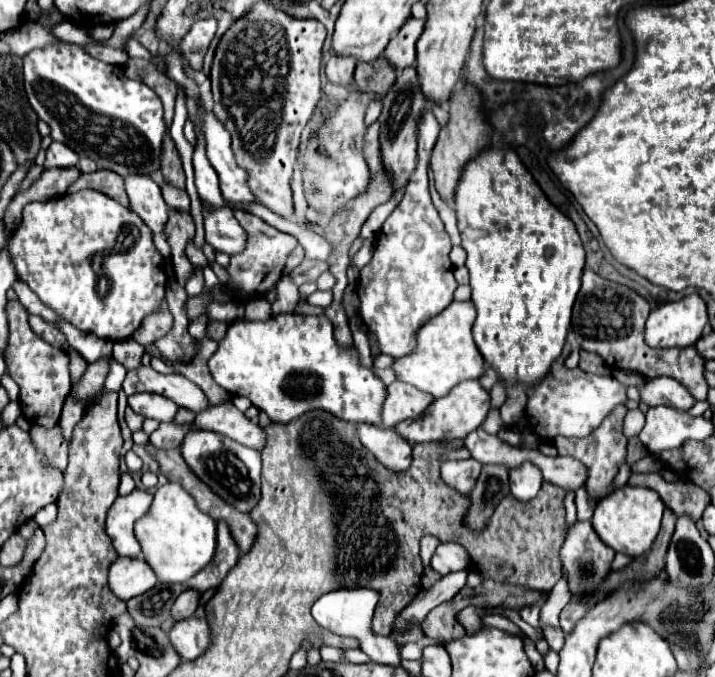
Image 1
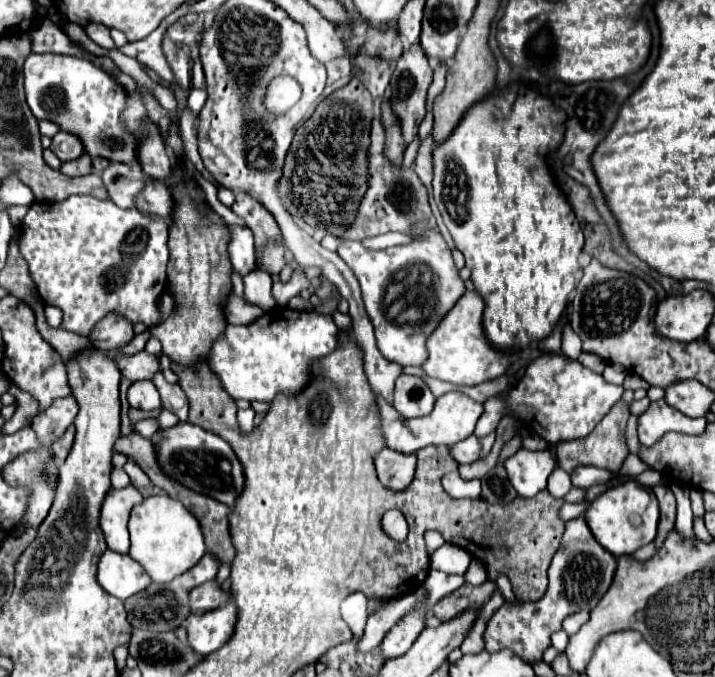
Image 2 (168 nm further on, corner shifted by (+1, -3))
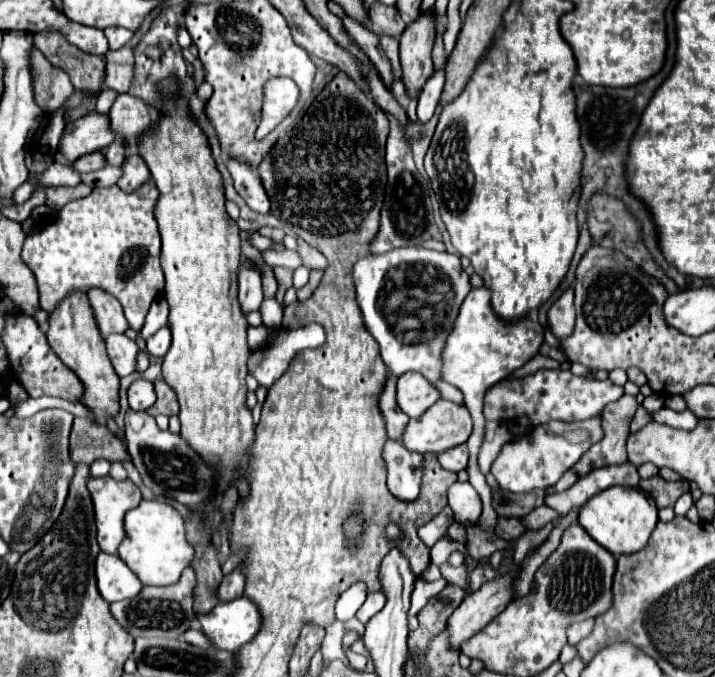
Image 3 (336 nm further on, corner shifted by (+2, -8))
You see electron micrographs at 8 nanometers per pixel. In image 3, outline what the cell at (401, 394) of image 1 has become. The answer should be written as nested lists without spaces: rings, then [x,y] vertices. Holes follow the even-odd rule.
[[[403,373],[397,379],[397,403],[409,417],[419,417],[439,397],[439,391],[421,373]]]

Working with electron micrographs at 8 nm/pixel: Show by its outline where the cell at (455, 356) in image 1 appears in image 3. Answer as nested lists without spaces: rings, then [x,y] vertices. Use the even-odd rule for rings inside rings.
[[[479,287],[479,289],[471,289],[467,299],[463,301],[457,323],[455,323],[455,327],[447,339],[445,351],[443,351],[443,381],[451,383],[463,391],[465,407],[469,409],[469,413],[473,417],[473,433],[467,441],[469,455],[471,455],[467,473],[469,473],[469,483],[475,487],[475,491],[479,493],[479,497],[483,501],[483,513],[479,519],[489,523],[487,527],[495,525],[497,511],[491,505],[491,499],[493,499],[491,487],[487,485],[487,481],[477,465],[477,451],[481,447],[483,427],[485,427],[483,395],[491,385],[509,377],[515,369],[523,367],[531,357],[535,357],[539,353],[539,347],[543,345],[543,341],[545,341],[543,327],[539,321],[533,321],[531,317],[503,321],[501,317],[495,315],[495,311],[491,307],[491,291],[487,287]]]

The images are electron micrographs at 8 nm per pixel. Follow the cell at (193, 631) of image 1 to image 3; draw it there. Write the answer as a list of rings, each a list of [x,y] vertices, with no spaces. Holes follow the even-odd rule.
[[[249,597],[219,603],[211,613],[197,617],[213,647],[237,651],[261,629],[259,607]]]

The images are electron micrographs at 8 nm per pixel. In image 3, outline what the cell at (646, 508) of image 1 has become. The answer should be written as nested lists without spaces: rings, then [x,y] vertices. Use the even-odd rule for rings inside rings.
[[[609,487],[593,495],[593,499],[579,509],[579,525],[615,557],[635,553],[645,547],[657,521],[657,505],[637,487]]]

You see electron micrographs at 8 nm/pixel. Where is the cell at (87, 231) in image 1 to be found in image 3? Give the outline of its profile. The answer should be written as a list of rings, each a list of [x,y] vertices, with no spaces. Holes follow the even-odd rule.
[[[147,181],[131,193],[121,191],[117,185],[97,187],[87,197],[67,203],[57,213],[57,217],[47,219],[47,223],[43,223],[37,233],[25,239],[21,249],[21,259],[25,259],[25,265],[29,265],[37,281],[39,307],[49,313],[53,311],[53,305],[59,303],[69,291],[73,289],[87,291],[89,287],[101,287],[119,299],[125,317],[129,321],[129,327],[141,331],[149,305],[153,303],[155,297],[163,293],[165,286],[163,269],[159,265],[161,239],[153,209],[155,209],[155,183]]]

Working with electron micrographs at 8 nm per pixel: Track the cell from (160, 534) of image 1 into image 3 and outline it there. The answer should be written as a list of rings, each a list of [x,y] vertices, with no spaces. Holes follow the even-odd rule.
[[[141,501],[139,507],[127,511],[125,515],[125,539],[121,541],[117,555],[143,585],[173,585],[181,577],[181,571],[189,565],[193,549],[185,537],[185,523],[171,505]]]

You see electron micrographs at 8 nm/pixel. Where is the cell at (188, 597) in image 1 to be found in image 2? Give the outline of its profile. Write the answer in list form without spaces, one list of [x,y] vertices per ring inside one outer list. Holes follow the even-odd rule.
[[[206,582],[190,592],[190,612],[208,612],[220,608],[230,600],[228,592],[222,592],[218,582]]]

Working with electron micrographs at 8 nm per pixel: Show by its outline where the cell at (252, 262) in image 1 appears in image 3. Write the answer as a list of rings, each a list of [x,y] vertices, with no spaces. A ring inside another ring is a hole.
[[[233,157],[227,159],[227,169],[233,177],[237,193],[247,201],[247,205],[257,213],[269,213],[269,199],[257,171],[243,159]]]

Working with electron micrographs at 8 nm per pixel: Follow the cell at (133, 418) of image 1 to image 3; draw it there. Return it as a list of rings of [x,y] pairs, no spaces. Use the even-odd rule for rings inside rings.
[[[159,381],[159,383],[155,383],[155,392],[157,400],[153,406],[147,409],[149,415],[153,415],[153,417],[157,417],[158,415],[171,417],[171,415],[179,413],[179,403],[175,399],[173,389],[169,389],[163,381]]]

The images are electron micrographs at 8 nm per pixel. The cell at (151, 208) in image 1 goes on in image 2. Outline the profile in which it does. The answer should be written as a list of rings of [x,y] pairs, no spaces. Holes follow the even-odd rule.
[[[134,162],[134,166],[108,166],[100,176],[116,206],[136,208],[136,198],[146,186],[146,176],[138,162]]]

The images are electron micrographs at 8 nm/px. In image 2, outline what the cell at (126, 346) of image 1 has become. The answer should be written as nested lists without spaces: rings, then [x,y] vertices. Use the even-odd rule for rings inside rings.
[[[106,318],[106,322],[102,322],[102,326],[94,330],[94,334],[90,334],[90,340],[98,350],[122,348],[132,342],[132,338],[132,326],[130,322],[122,322],[122,318]]]

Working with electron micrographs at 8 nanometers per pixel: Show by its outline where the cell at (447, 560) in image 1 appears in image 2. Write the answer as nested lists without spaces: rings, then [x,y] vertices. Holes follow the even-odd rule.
[[[444,544],[430,556],[430,568],[446,574],[464,574],[470,562],[472,556],[464,548],[454,544]]]

